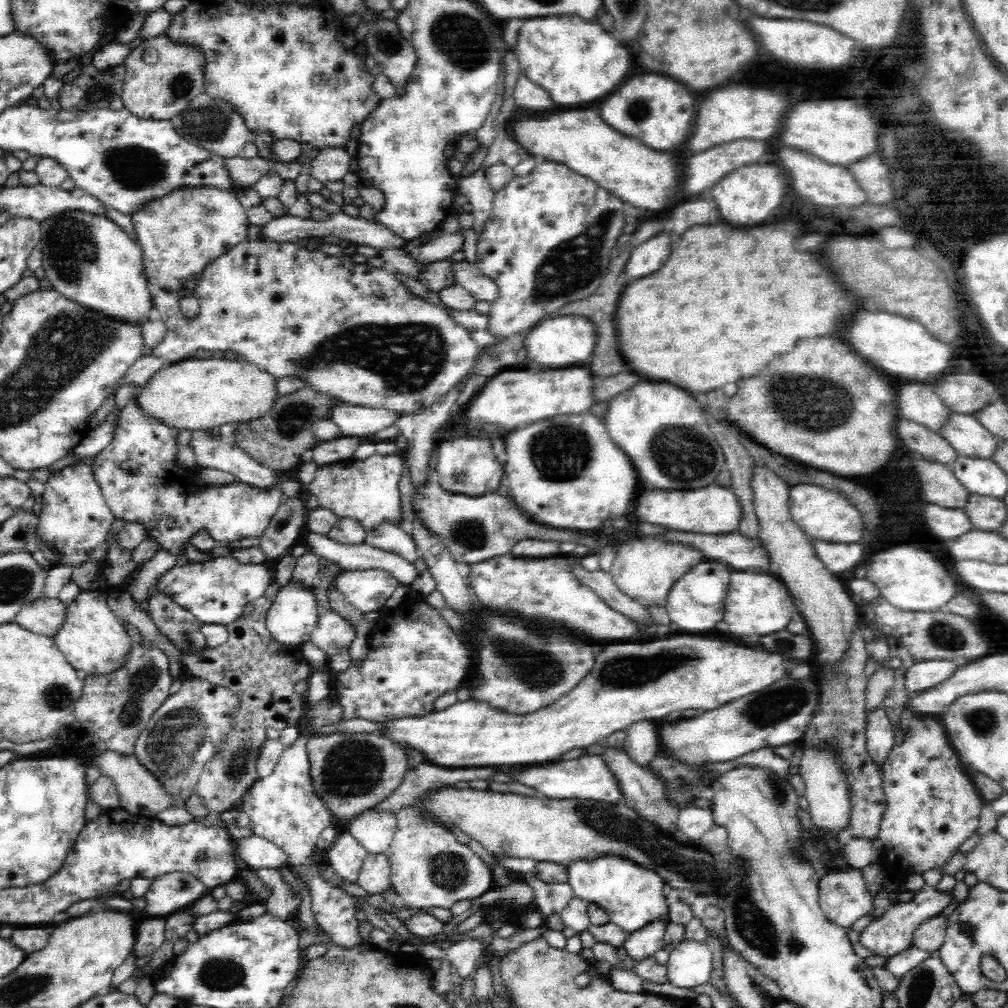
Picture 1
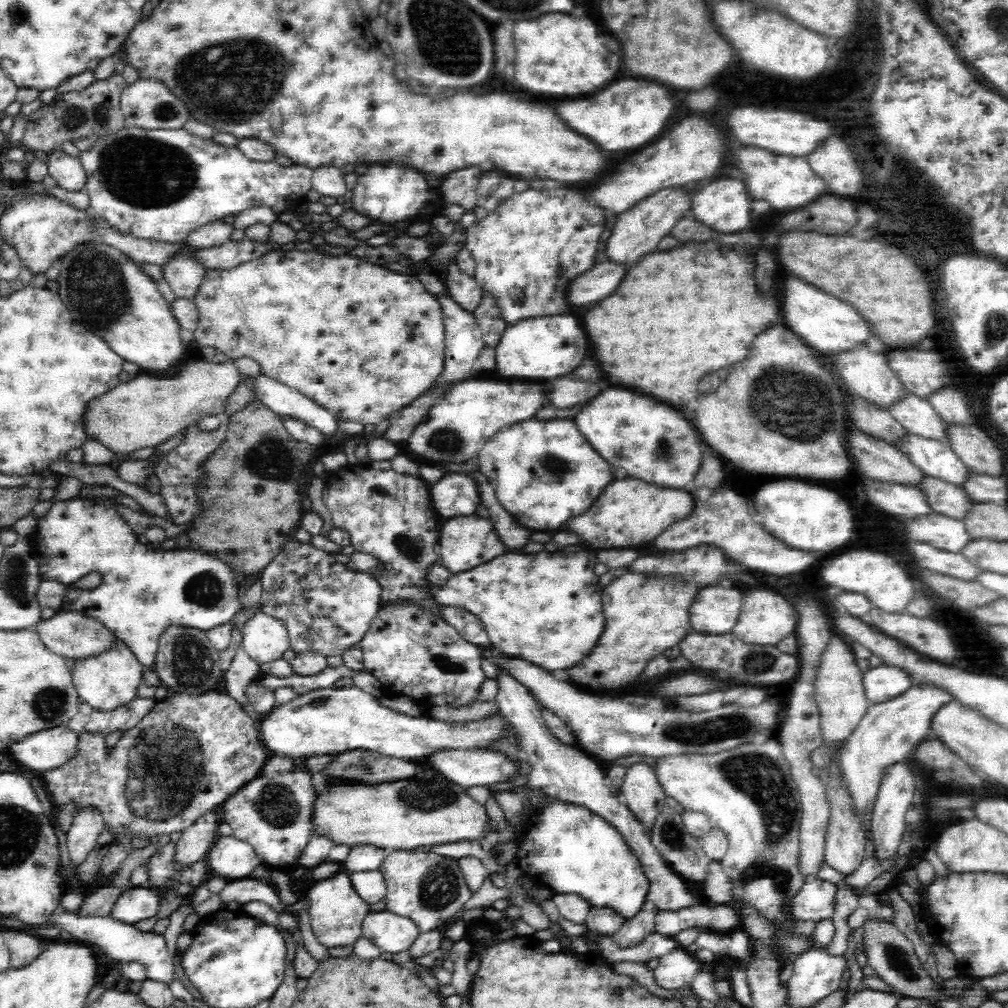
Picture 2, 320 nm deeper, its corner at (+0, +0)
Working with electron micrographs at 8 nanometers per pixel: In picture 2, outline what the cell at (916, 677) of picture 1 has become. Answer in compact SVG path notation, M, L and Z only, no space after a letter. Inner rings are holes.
M881 664L862 672L862 687L871 704L880 704L906 692L910 679L904 669Z

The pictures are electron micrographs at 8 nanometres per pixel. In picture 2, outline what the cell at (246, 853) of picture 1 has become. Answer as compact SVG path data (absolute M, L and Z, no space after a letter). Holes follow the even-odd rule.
M232 835L218 837L205 859L208 861L209 876L222 876L229 881L249 880L250 873L261 861L248 843Z

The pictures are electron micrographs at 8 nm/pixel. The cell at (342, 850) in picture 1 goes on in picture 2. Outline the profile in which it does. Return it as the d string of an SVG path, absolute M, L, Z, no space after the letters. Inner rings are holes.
M343 868L328 879L322 880L311 887L306 900L309 900L308 914L311 930L318 940L328 949L334 947L352 946L361 937L361 926L369 913L368 903L358 896L348 879L348 872Z

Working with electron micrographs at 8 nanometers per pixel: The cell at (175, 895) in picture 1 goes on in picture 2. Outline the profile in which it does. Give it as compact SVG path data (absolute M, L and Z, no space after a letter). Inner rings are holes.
M132 886L118 897L108 916L133 925L140 920L152 918L156 910L158 910L158 897L154 888Z

